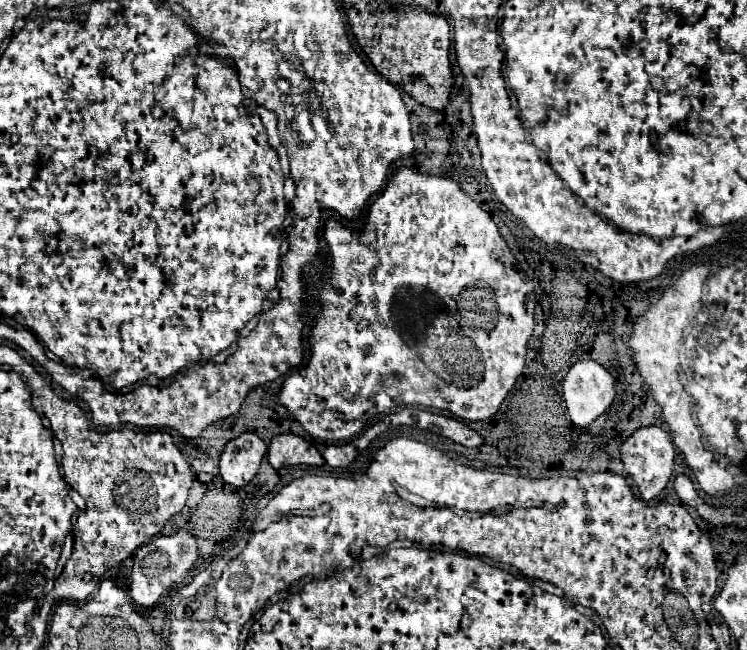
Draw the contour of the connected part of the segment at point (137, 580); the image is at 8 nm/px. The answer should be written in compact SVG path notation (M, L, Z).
M179 530L173 536L159 536L159 538L149 540L135 552L135 558L133 558L135 562L133 562L131 590L129 590L131 598L139 606L153 606L167 588L182 583L197 558L199 558L197 542L193 534L185 530Z

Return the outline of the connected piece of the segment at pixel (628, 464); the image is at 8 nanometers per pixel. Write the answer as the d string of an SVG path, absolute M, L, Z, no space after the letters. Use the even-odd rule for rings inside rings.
M649 426L649 428L641 428L637 430L633 436L629 436L623 446L621 446L621 462L625 466L625 472L633 478L637 490L639 490L639 498L641 500L653 500L669 482L671 474L673 474L673 462L675 462L675 448L671 442L671 434L657 428L657 426Z

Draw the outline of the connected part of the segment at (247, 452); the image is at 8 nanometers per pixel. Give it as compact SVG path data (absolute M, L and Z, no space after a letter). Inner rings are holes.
M241 434L231 440L221 454L221 478L231 486L245 486L257 474L265 452L267 446L257 434Z

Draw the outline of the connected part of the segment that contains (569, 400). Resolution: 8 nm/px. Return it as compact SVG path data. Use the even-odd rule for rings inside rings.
M579 360L575 362L565 378L561 380L561 398L565 402L565 412L573 426L585 428L589 426L597 416L601 416L609 404L615 398L615 378L595 360Z

